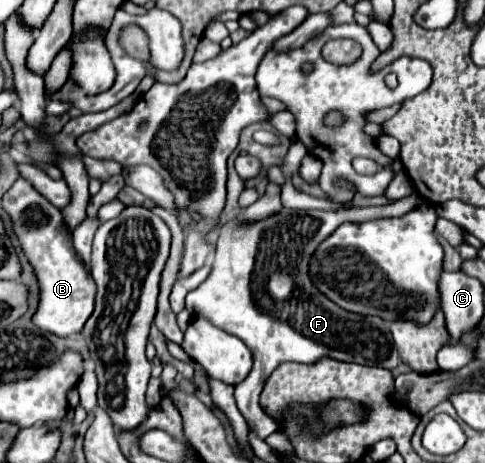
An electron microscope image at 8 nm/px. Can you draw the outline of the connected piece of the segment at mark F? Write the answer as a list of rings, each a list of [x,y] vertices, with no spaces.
[[[412,193],[396,203],[380,207],[338,211],[282,209],[278,215],[252,225],[234,221],[220,229],[212,273],[202,285],[186,295],[186,309],[192,315],[206,317],[216,327],[230,331],[250,347],[254,367],[248,377],[236,385],[234,397],[240,413],[254,427],[260,439],[266,439],[278,429],[278,423],[262,411],[258,395],[270,373],[280,363],[294,361],[310,365],[322,357],[330,357],[344,363],[376,365],[384,369],[394,369],[398,365],[400,359],[388,323],[380,317],[366,317],[346,311],[322,295],[310,279],[310,259],[316,247],[342,223],[402,217],[416,207],[416,201],[418,197]]]

